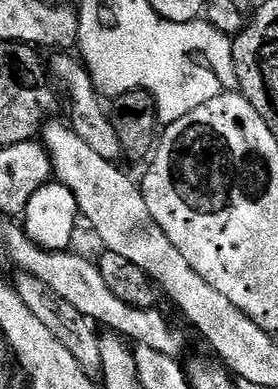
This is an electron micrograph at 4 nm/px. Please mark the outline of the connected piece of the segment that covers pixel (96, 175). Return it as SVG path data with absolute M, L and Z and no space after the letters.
M49 120L40 137L52 162L55 180L66 186L77 200L79 214L98 232L100 240L109 252L128 259L150 277L159 290L162 289L186 312L185 320L205 320L213 316L223 300L220 291L209 285L180 255L178 248L148 211L141 188L126 175L115 162L98 155L92 147L76 135L65 122Z

